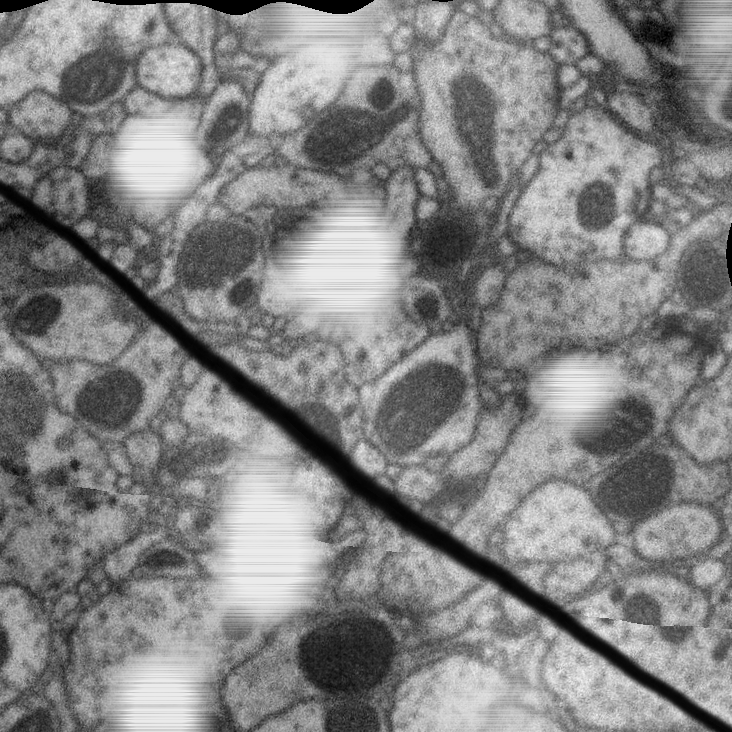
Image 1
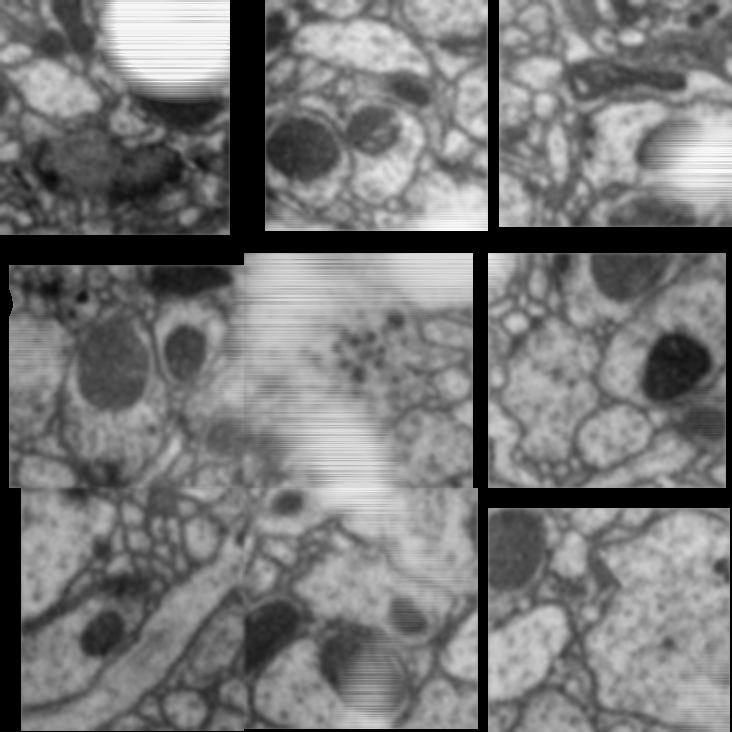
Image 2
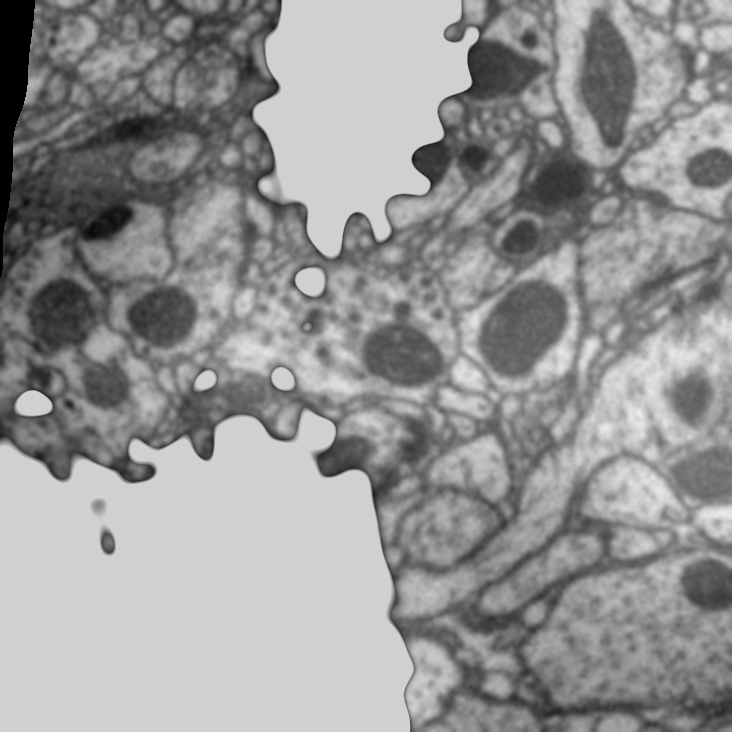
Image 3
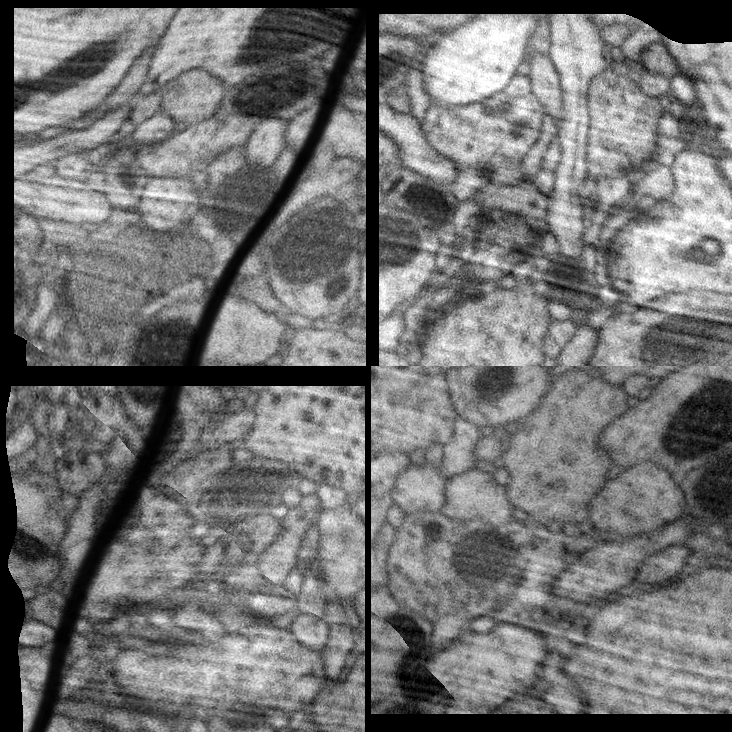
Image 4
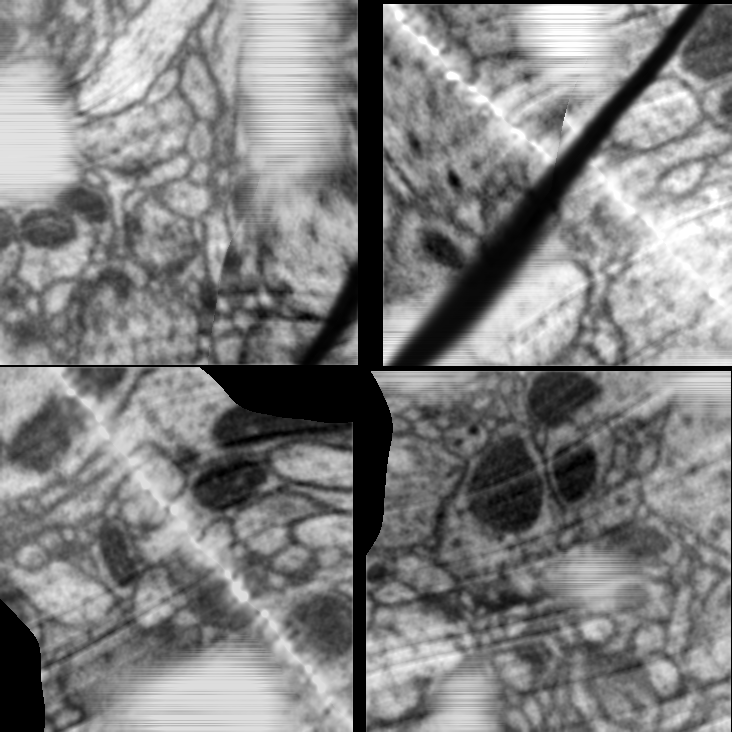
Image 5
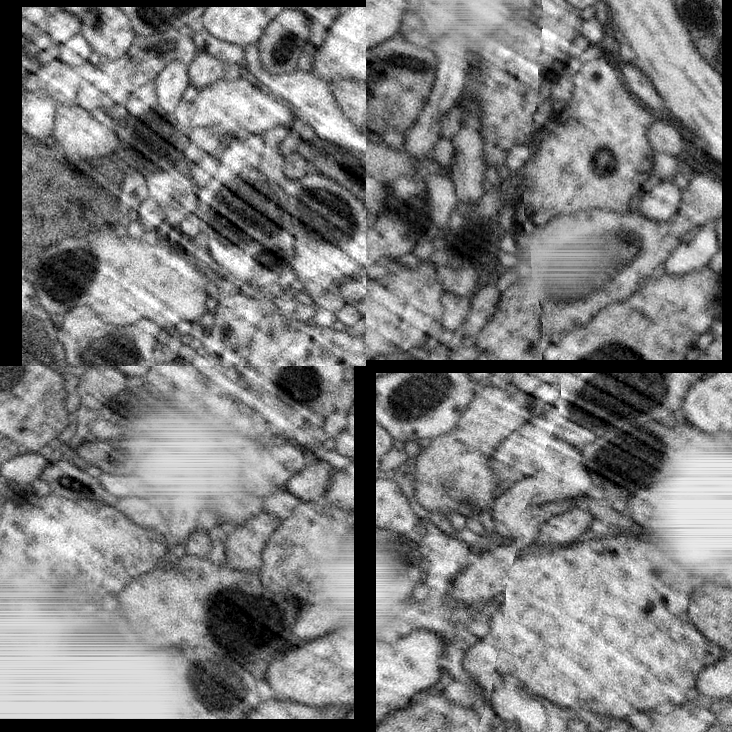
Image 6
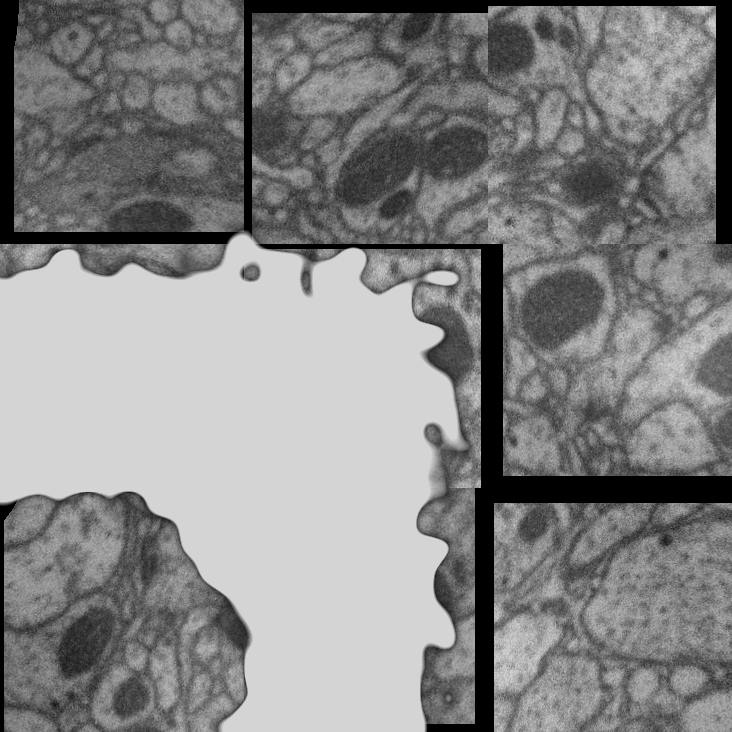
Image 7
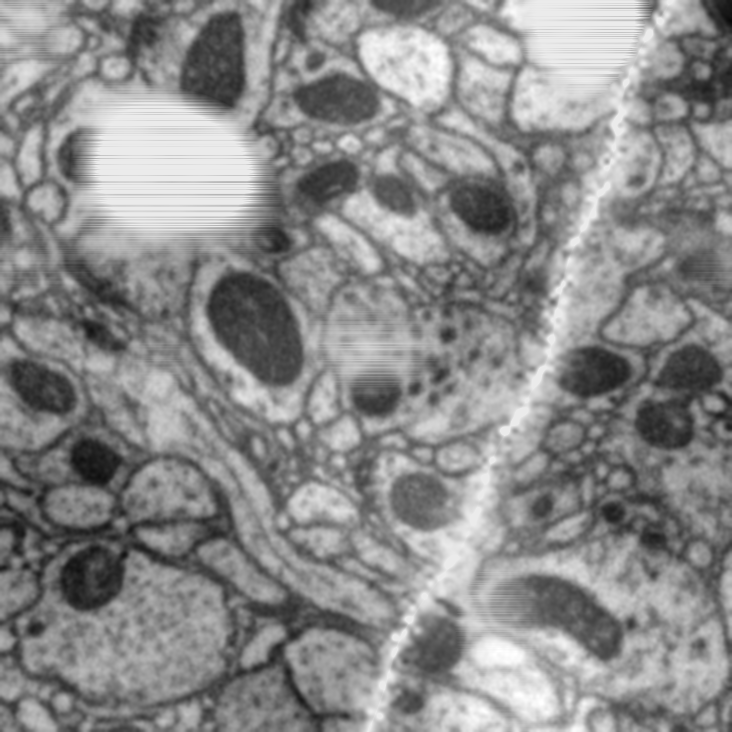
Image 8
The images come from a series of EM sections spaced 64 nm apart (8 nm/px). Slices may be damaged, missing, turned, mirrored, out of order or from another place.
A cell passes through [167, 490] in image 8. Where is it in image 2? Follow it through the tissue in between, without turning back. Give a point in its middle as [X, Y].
[611, 435]

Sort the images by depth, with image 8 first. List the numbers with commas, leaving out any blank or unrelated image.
8, 3, 1, 7, 6, 4, 5, 2

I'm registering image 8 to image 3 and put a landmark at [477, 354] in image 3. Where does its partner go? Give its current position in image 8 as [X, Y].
[310, 368]

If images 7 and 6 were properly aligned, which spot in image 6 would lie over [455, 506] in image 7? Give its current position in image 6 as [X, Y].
[283, 534]

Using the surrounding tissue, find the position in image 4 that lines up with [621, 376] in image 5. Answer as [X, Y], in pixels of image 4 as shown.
[224, 324]

